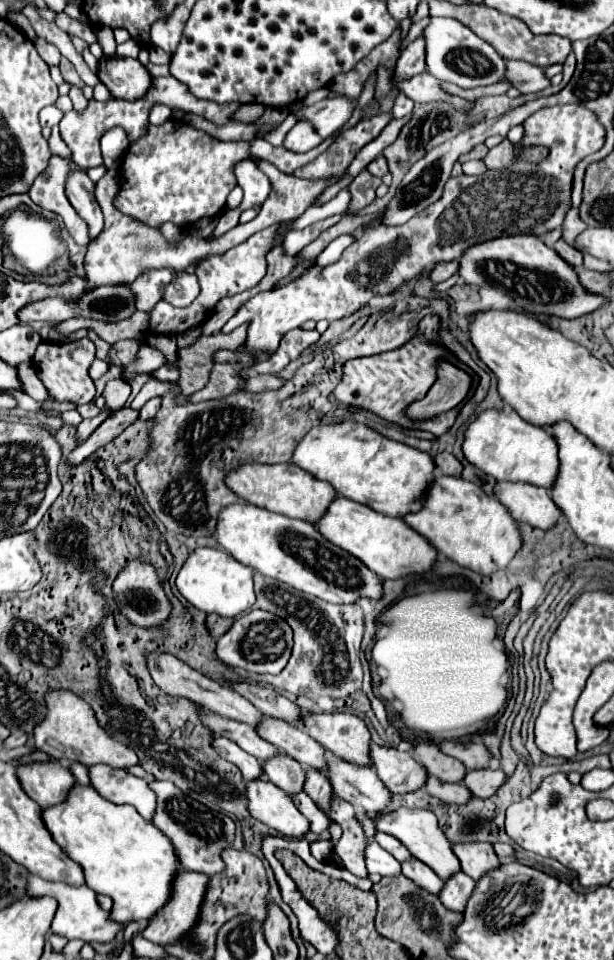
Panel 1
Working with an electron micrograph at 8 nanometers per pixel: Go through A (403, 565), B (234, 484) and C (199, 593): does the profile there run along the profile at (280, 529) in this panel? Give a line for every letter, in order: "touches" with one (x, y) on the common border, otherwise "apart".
A: touches (346, 551)
B: touches (276, 512)
C: touches (234, 557)

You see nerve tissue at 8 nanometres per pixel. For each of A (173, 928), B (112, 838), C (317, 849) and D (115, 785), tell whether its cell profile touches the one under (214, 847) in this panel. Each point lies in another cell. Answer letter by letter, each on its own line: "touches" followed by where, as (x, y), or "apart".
A: touches (194, 871)
B: touches (168, 839)
C: apart
D: touches (155, 800)

